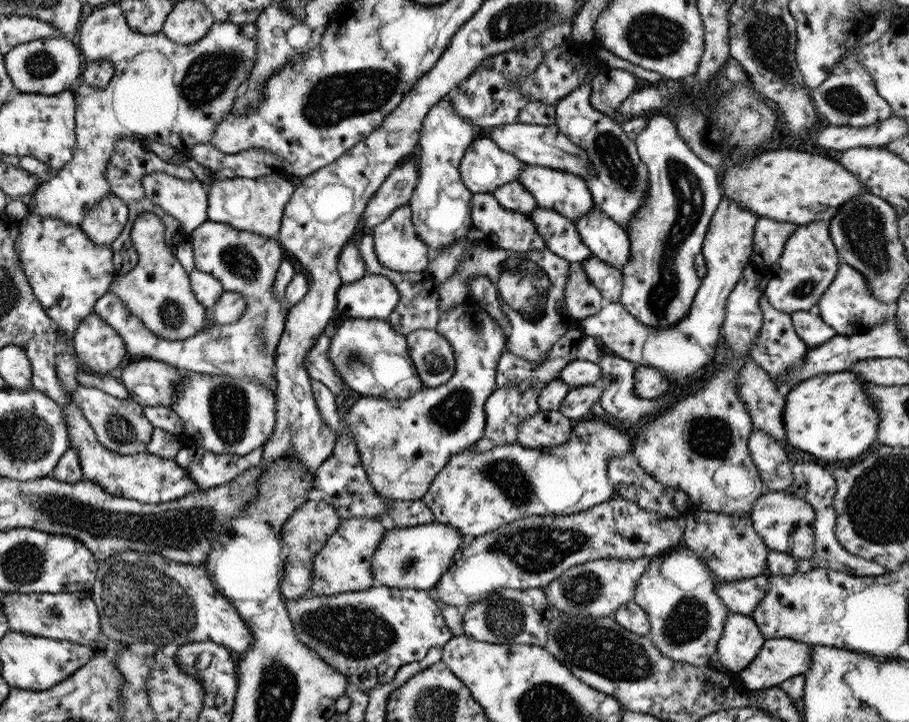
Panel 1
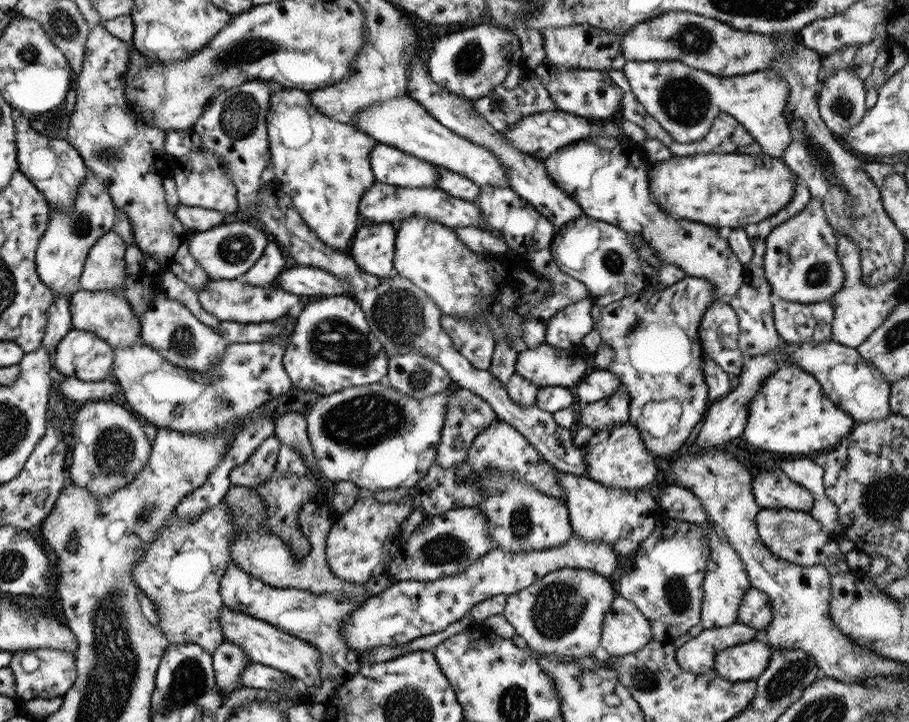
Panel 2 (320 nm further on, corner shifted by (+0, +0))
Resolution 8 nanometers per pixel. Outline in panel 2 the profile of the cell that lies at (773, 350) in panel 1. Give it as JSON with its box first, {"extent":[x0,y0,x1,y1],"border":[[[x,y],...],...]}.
{"extent":[727,178,810,357],"border":[[[794,178],[794,189],[792,197],[789,202],[780,208],[777,214],[761,220],[755,224],[747,224],[743,227],[743,231],[747,235],[749,244],[753,249],[751,259],[747,264],[744,264],[744,277],[739,287],[739,290],[729,298],[727,304],[735,311],[738,318],[738,349],[745,357],[755,357],[757,355],[767,354],[772,348],[781,344],[782,340],[779,338],[775,330],[773,319],[771,316],[771,292],[769,283],[764,277],[764,270],[762,267],[763,255],[765,252],[765,237],[767,233],[771,232],[773,228],[777,228],[779,224],[783,224],[785,220],[789,220],[793,214],[801,212],[800,210],[805,206],[809,200],[810,192],[805,186],[805,183],[799,178]]]}

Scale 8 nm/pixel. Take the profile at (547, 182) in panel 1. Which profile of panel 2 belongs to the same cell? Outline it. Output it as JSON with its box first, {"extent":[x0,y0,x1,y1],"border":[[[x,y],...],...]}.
{"extent":[354,96,510,188],"border":[[[401,96],[367,106],[357,114],[356,120],[354,128],[363,134],[368,134],[377,143],[390,145],[400,152],[465,176],[475,185],[510,188],[504,166],[497,157],[493,157],[485,147],[479,147],[443,127],[410,97]]]}

